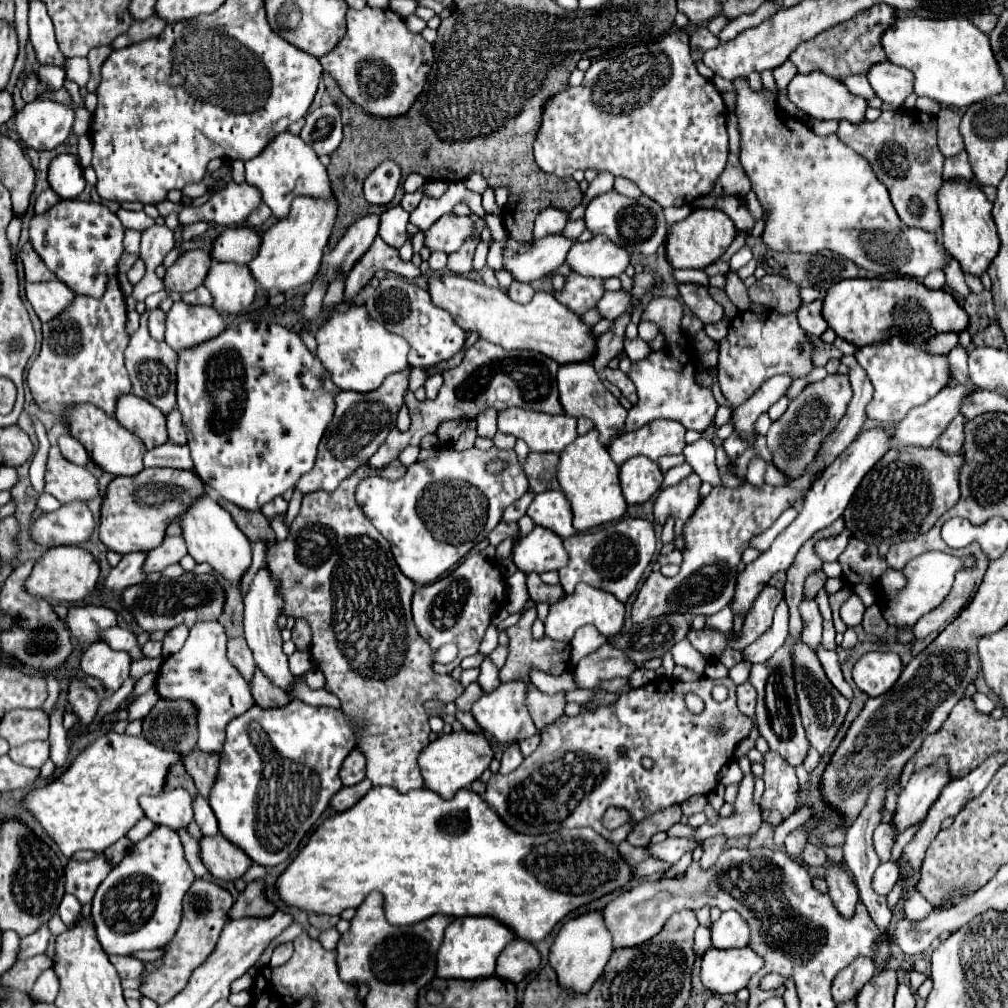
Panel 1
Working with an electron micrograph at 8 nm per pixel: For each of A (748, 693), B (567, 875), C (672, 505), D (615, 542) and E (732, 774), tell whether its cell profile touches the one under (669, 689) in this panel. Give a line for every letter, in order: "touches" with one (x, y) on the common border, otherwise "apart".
A: touches (738, 708)
B: touches (543, 833)
C: apart
D: apart
E: touches (720, 770)

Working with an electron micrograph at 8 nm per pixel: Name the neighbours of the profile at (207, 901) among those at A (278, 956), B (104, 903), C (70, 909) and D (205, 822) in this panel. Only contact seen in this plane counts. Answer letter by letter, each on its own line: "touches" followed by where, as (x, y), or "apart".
A: apart
B: touches (181, 915)
C: apart
D: apart

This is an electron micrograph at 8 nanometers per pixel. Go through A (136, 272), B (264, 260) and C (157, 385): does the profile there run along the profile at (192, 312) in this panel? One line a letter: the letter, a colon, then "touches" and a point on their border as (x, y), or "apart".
A: apart
B: apart
C: touches (170, 346)

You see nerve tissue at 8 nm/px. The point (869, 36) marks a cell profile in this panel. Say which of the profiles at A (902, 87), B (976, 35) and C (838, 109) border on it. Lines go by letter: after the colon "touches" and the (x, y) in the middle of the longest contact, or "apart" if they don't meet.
A: touches (873, 64)
B: touches (881, 37)
C: touches (822, 71)

